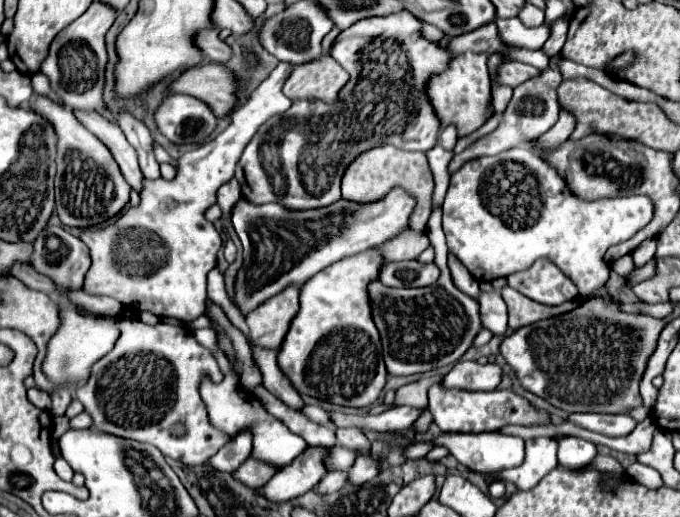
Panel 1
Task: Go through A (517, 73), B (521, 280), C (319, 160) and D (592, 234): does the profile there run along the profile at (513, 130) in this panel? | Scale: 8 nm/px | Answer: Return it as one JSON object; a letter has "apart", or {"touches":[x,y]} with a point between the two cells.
{"A":{"touches":[527,80]},"B":"apart","C":{"touches":[547,65]},"D":{"touches":[489,155]}}

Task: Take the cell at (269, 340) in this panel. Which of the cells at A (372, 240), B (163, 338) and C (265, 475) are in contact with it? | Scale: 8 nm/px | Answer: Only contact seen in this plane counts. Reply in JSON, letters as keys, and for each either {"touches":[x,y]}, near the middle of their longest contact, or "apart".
{"A":{"touches":[273,296]},"B":"apart","C":"apart"}

